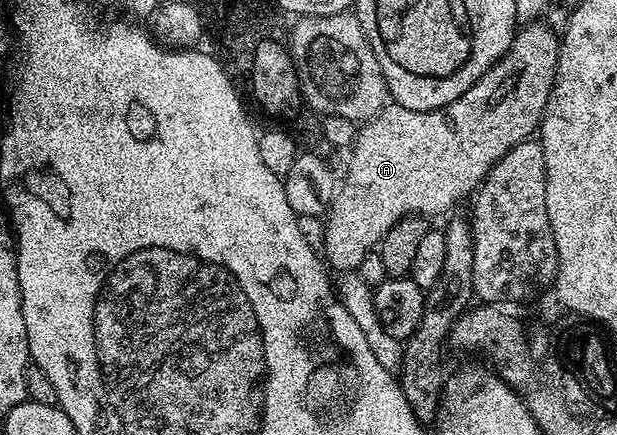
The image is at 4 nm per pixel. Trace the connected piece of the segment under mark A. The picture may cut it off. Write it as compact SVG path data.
M529 21L524 24L514 35L511 45L507 49L507 53L503 53L503 57L494 67L487 73L483 73L483 77L479 77L479 81L475 81L475 85L471 85L471 89L467 89L467 93L463 93L463 97L459 97L455 101L451 101L445 107L439 109L431 109L430 111L412 111L406 107L396 105L386 106L384 111L378 113L374 119L368 120L358 130L357 139L353 142L357 146L357 159L353 159L353 167L349 170L349 187L345 187L345 191L341 191L341 199L337 199L337 207L333 207L333 213L324 220L323 223L323 244L325 243L325 251L323 255L326 260L339 267L339 271L343 273L352 272L354 269L360 268L363 257L367 257L380 244L382 237L387 233L387 229L391 229L400 219L408 219L410 217L430 217L429 215L441 215L444 211L449 211L456 205L460 199L468 200L470 196L476 192L483 180L489 176L489 170L500 161L501 158L515 145L526 142L530 138L529 135L538 130L541 126L541 118L545 116L545 106L549 100L549 94L553 88L553 78L557 72L557 52L559 50L558 32L553 32L551 28L544 27L541 21Z

